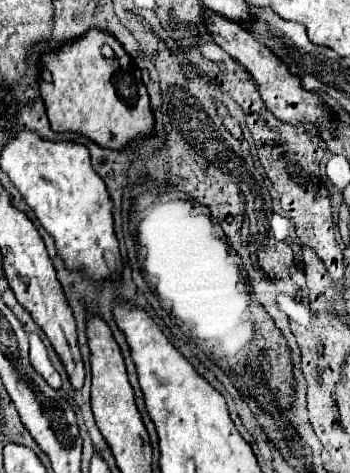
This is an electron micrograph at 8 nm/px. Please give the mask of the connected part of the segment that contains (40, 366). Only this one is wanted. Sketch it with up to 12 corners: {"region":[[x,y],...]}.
{"region":[[29,333],[31,365],[53,387],[61,375],[53,367],[39,335]]}

